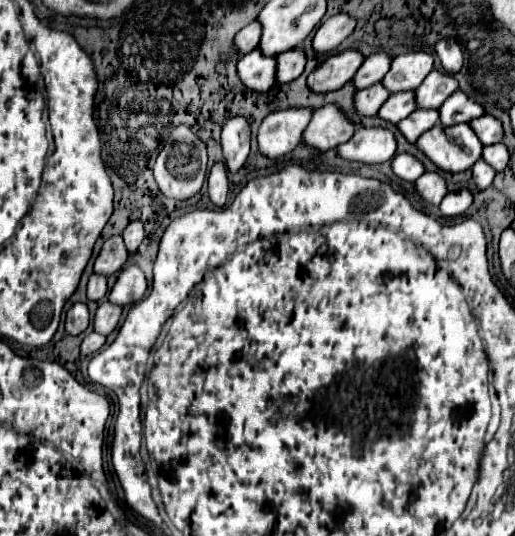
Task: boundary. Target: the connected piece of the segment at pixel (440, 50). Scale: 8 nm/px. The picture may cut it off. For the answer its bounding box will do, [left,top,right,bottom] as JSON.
[435,38,463,74]

